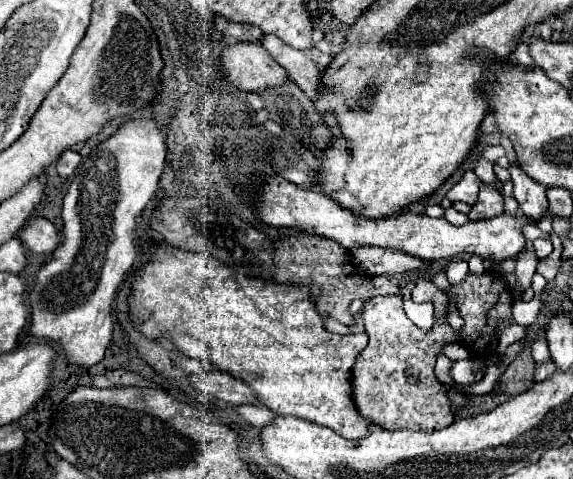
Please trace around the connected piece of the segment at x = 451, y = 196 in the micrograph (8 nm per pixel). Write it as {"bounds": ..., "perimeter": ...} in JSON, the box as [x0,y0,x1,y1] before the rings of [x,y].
{"bounds":[446,170,482,206],"perimeter":[[[466,170],[466,174],[462,176],[462,180],[448,190],[446,198],[450,202],[460,200],[460,202],[466,202],[466,204],[472,206],[478,200],[478,188],[480,188],[480,184],[482,182],[478,180],[478,176],[472,170]]]}

